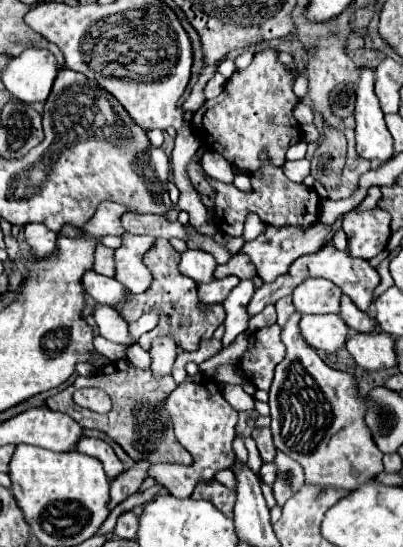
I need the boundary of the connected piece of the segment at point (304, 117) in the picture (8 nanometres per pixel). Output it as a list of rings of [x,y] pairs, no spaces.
[[[303,102],[297,104],[295,118],[297,118],[299,124],[311,124],[313,122],[313,110],[311,110],[311,106],[309,104],[303,104]]]

